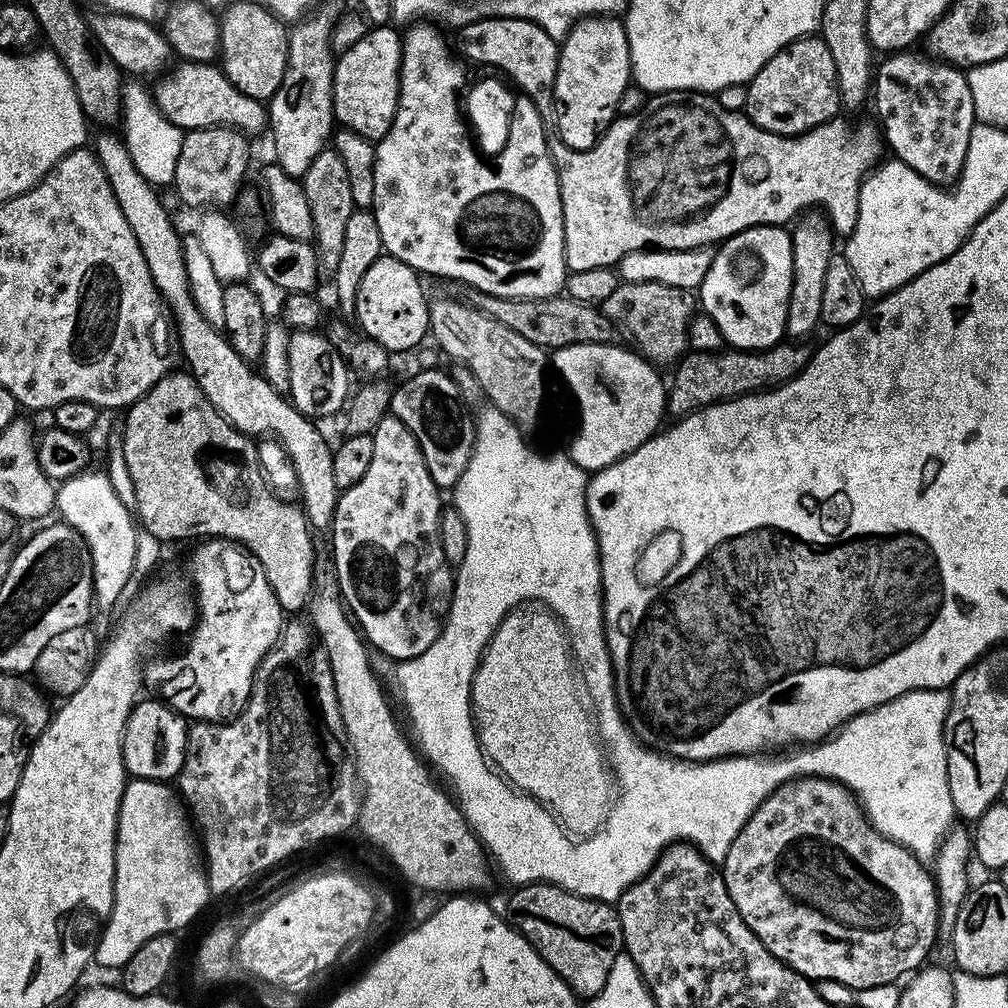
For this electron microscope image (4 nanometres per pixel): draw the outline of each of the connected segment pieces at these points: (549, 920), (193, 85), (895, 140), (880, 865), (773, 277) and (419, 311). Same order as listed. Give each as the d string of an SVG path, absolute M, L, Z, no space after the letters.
M521 884L513 892L506 911L508 923L532 943L577 996L596 996L606 986L614 958L624 951L619 911L607 900L591 900L556 884Z
M180 62L169 67L160 78L156 90L154 88L155 107L178 128L191 130L227 126L255 138L269 127L267 107L261 101L242 94L242 90L235 88L215 63Z
M897 50L883 57L884 61L879 61L878 67L874 72L874 100L876 96L876 116L878 127L882 133L882 139L890 149L891 155L895 159L905 163L910 169L916 171L922 178L937 186L951 186L956 183L956 179L962 174L964 163L966 162L966 150L970 150L970 134L974 126L978 123L974 110L973 95L970 94L970 82L966 75L965 69L954 65L946 64L942 60L935 59L927 54L919 56L916 50Z
M802 776L798 780L791 780L782 787L776 788L774 794L767 796L758 806L758 810L754 810L746 826L742 826L738 838L734 838L734 842L730 844L722 871L726 890L730 898L734 898L734 906L738 906L738 914L742 914L746 926L754 930L756 937L764 943L766 950L770 950L770 954L774 954L774 958L789 964L798 974L813 982L822 980L842 982L842 986L850 986L853 990L860 988L870 990L874 986L882 986L883 983L895 984L900 980L899 976L907 977L915 973L928 960L926 959L928 951L935 946L936 934L941 931L939 894L933 873L911 850L883 836L864 815L864 807L860 804L856 793L837 780L827 780L821 776Z
M759 224L723 241L713 251L710 270L698 289L698 304L718 326L725 341L736 350L759 350L785 339L786 318L791 290L792 233L787 227Z
M381 254L374 266L362 274L362 286L358 286L354 313L355 323L363 335L378 342L390 354L408 352L423 336L429 335L430 300L424 297L420 280L421 277L410 266L406 266L406 262L387 254Z

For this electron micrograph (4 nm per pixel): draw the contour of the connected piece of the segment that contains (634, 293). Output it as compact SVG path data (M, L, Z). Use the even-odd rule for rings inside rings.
M621 282L618 290L606 298L604 315L612 319L617 329L629 332L637 340L639 351L653 366L675 365L689 351L688 324L694 315L694 296L689 289L666 286L658 282Z

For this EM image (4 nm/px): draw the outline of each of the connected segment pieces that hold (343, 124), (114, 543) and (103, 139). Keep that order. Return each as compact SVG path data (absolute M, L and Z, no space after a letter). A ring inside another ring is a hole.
M369 27L368 34L335 57L333 114L340 128L349 128L367 140L379 142L392 129L400 89L401 33L395 27Z
M94 468L85 469L78 475L63 481L56 490L56 505L57 513L60 512L61 516L59 517L63 523L78 530L91 551L93 603L97 613L100 615L100 613L112 612L120 591L126 586L126 581L129 580L133 572L138 528L131 509L114 492L107 473L102 470L98 472Z
M100 130L96 136L96 141L90 144L91 151L95 152L98 162L102 166L102 171L106 173L106 182L110 182L110 190L114 190L114 198L118 198L118 206L122 209L126 222L130 222L130 230L134 230L134 238L138 238L138 250L142 250L142 258L146 258L146 266L150 270L150 278L155 282L160 297L174 321L174 336L180 339L180 352L184 355L184 360L189 364L190 375L196 379L196 385L204 392L204 397L228 419L238 431L253 438L263 438L274 436L282 446L286 446L286 454L290 462L294 464L294 470L298 474L298 500L304 510L304 517L308 520L309 526L313 530L331 529L336 500L339 498L342 489L338 482L334 482L334 451L333 445L328 445L328 440L316 429L315 419L303 416L294 407L291 399L285 393L274 390L270 382L259 371L256 372L251 363L240 357L238 350L228 341L227 335L217 325L206 322L206 318L198 310L198 306L192 297L192 288L188 284L188 271L184 261L184 240L180 232L176 229L176 224L172 221L173 213L166 207L161 193L157 191L150 181L138 172L130 150L125 144L123 135L114 133L112 130Z

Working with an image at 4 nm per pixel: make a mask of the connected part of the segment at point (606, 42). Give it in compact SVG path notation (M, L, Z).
M597 14L586 16L576 21L568 29L559 45L560 57L556 63L556 77L550 86L551 95L556 96L556 133L566 146L575 152L592 148L600 140L600 135L608 129L609 124L617 119L620 99L630 87L632 80L632 59L628 49L628 35L623 23L615 15Z

